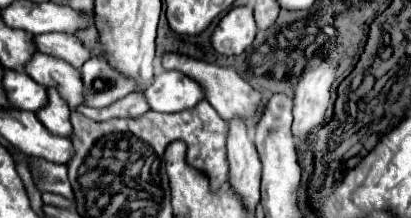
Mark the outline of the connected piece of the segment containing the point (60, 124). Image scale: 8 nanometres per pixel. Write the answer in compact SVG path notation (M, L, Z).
M46 87L48 103L36 113L38 121L56 137L72 139L72 123L70 123L70 107L68 101L58 93L56 87Z

